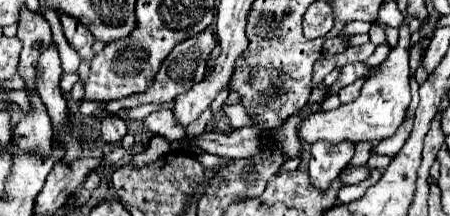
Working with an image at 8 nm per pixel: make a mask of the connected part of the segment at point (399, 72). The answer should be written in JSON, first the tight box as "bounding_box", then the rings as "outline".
{"bounding_box":[299,23,411,143],"outline":[[[407,23],[399,25],[399,41],[387,55],[383,63],[377,65],[375,73],[367,79],[367,83],[361,89],[361,95],[347,105],[341,105],[335,111],[319,111],[309,115],[301,127],[299,127],[299,139],[305,143],[315,143],[319,139],[329,143],[361,143],[361,141],[381,141],[391,137],[397,127],[405,119],[405,111],[411,101],[409,91],[409,47],[411,47],[411,31]]]}

